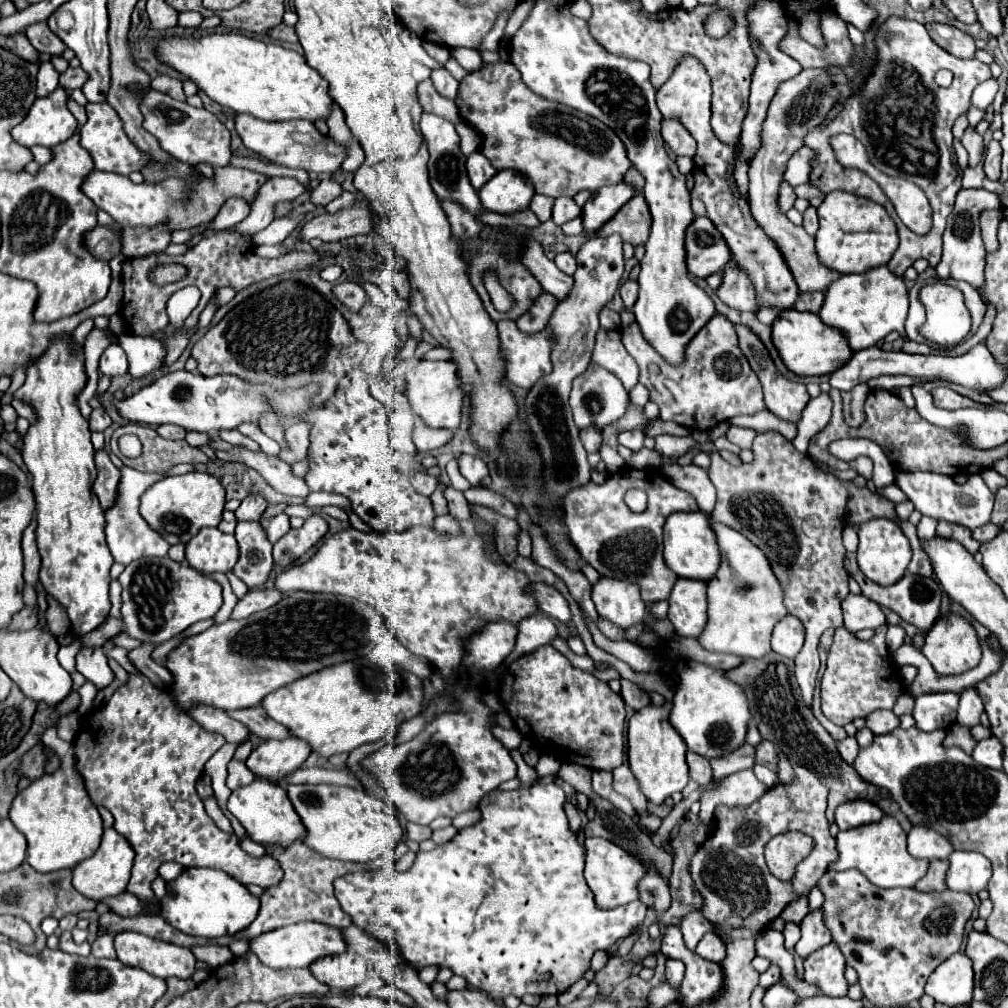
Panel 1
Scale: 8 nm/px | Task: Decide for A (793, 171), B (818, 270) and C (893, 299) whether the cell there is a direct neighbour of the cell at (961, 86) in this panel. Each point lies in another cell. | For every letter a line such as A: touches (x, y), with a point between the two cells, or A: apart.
A: touches (812, 160)
B: touches (812, 130)
C: touches (893, 271)

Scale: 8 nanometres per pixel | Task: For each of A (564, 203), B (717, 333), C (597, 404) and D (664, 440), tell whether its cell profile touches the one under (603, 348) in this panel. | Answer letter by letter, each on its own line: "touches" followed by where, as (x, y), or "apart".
A: apart
B: touches (629, 354)
C: touches (612, 373)
D: apart

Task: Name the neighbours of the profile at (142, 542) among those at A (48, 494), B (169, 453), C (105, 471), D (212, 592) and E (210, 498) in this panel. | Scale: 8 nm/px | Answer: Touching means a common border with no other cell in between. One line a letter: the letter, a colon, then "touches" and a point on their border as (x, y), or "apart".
A: touches (106, 538)
B: touches (143, 471)
C: touches (117, 491)
D: touches (145, 556)
E: touches (141, 515)

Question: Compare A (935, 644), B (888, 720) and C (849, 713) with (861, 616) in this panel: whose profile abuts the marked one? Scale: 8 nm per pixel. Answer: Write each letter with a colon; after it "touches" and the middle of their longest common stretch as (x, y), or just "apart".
A: apart
B: apart
C: touches (848, 630)

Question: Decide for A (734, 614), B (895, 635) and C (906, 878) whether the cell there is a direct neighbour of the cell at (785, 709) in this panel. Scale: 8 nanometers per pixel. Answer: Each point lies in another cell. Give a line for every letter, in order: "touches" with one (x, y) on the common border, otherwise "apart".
A: touches (757, 658)
B: apart
C: touches (897, 820)

